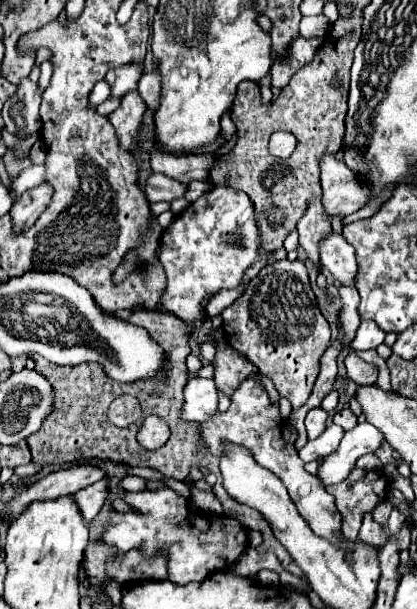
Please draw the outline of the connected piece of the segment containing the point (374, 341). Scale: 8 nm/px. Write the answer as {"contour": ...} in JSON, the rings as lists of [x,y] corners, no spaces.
{"contour":[[[361,321],[357,335],[351,343],[353,351],[367,351],[367,349],[377,349],[385,339],[385,333],[381,333],[381,329],[377,325],[373,325],[373,321]]]}

